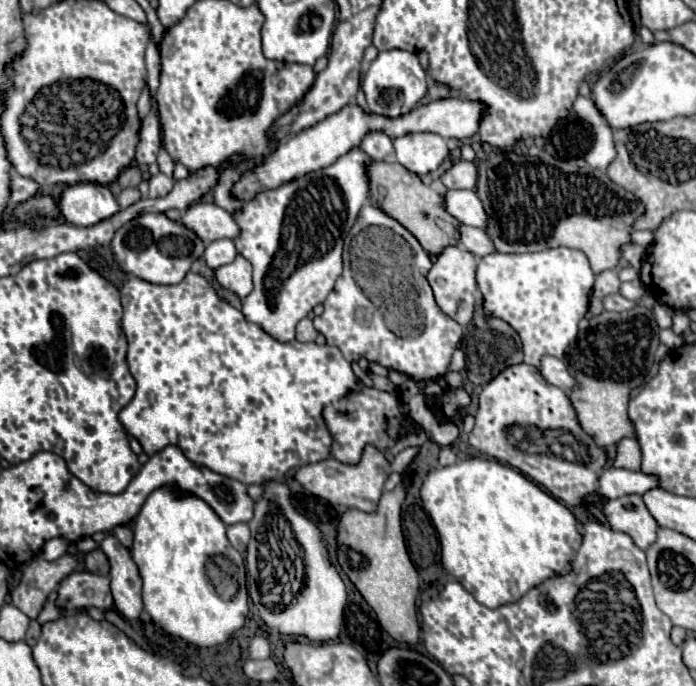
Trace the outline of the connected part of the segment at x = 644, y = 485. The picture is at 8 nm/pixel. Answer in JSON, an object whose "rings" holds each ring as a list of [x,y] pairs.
{"rings":[[[608,466],[600,474],[598,496],[602,498],[620,498],[626,494],[644,494],[650,488],[656,488],[656,476],[648,476],[644,472],[630,472],[624,468]]]}

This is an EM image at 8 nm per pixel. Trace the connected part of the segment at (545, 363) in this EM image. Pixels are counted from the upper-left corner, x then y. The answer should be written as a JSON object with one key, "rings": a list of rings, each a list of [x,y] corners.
{"rings":[[[542,356],[540,372],[550,384],[554,384],[554,386],[558,386],[562,390],[572,390],[576,386],[576,380],[568,374],[564,362],[554,358],[554,356]]]}

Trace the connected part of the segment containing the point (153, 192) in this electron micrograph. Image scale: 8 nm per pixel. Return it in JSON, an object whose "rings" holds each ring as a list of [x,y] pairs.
{"rings":[[[158,172],[156,176],[150,178],[150,198],[160,198],[160,196],[166,196],[174,186],[174,180],[172,178],[166,178],[162,172]]]}

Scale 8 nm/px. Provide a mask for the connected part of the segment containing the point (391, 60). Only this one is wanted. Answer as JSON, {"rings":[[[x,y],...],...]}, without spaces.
{"rings":[[[384,50],[376,56],[376,60],[370,64],[364,80],[362,90],[368,100],[368,110],[384,116],[400,116],[402,112],[412,110],[414,104],[418,104],[426,94],[426,72],[418,62],[418,56],[414,52],[406,50]]]}

